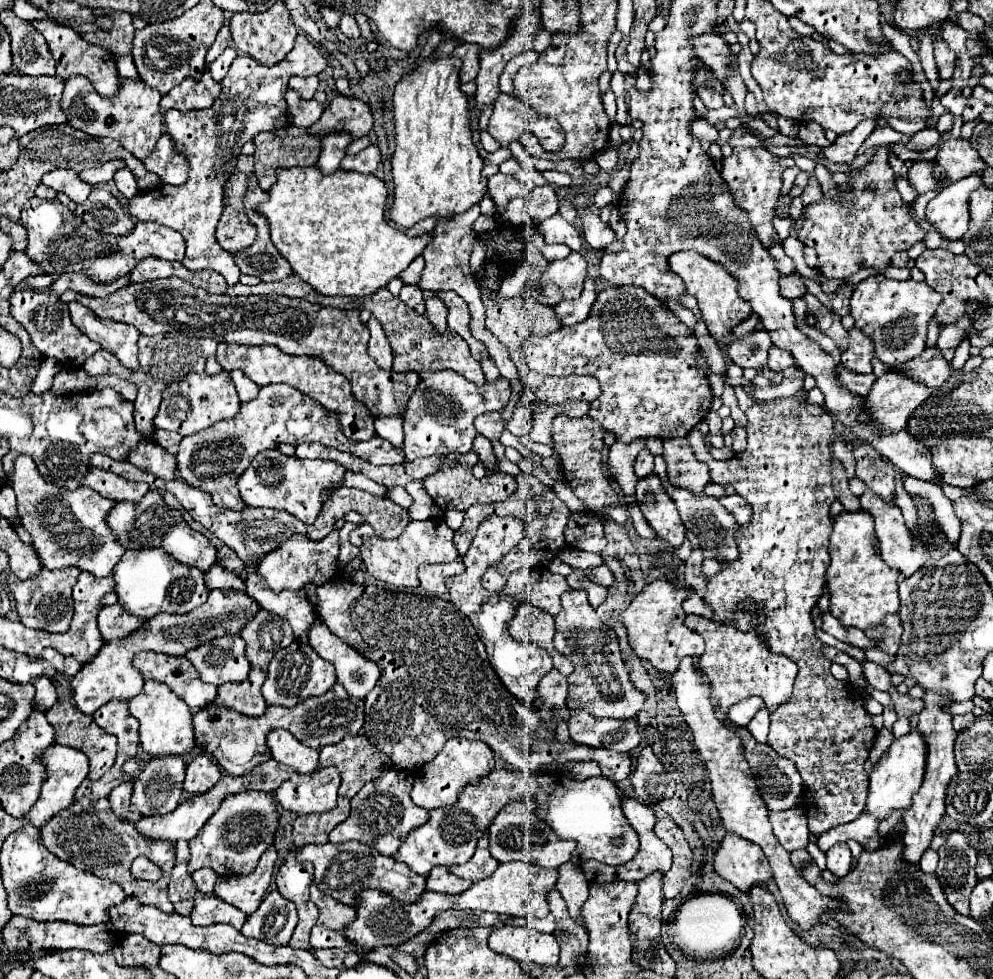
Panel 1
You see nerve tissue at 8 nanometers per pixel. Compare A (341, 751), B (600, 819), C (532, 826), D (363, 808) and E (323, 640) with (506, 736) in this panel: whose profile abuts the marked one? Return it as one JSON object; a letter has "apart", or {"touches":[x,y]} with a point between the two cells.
{"A":{"touches":[377,749]},"B":{"touches":[531,771]},"C":"apart","D":{"touches":[403,769]},"E":{"touches":[356,651]}}

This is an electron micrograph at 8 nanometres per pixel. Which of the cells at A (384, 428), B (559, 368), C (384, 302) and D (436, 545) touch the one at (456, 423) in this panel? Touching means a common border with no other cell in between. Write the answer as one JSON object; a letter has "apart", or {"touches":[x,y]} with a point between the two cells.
{"A":{"touches":[403,433]},"B":"apart","C":{"touches":[458,373]},"D":"apart"}

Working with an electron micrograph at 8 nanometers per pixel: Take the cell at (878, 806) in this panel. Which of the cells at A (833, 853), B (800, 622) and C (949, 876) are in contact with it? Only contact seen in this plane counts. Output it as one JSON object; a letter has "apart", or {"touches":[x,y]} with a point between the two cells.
{"A":"apart","B":{"touches":[867,793]},"C":"apart"}

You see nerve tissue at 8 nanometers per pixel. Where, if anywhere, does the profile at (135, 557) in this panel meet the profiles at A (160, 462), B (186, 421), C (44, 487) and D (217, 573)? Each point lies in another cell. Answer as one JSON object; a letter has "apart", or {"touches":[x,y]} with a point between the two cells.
{"A":"apart","B":"apart","C":{"touches":[118,561]},"D":{"touches":[204,582]}}

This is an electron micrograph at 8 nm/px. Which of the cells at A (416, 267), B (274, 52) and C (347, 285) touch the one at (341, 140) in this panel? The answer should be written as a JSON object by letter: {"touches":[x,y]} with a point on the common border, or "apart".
{"A":"apart","B":"apart","C":{"touches":[326,172]}}

